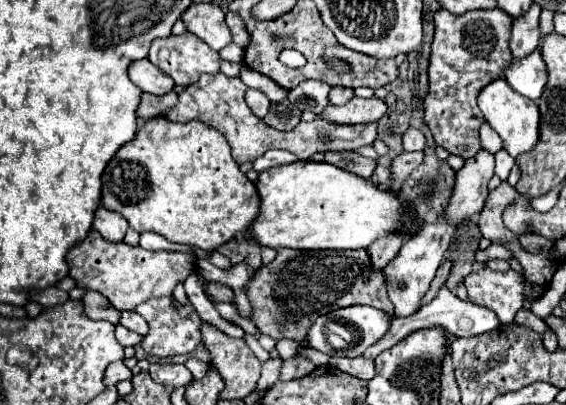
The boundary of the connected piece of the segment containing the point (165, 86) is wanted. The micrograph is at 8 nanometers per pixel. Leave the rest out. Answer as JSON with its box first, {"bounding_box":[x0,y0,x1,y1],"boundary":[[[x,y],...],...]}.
{"bounding_box":[129,59,173,95],"boundary":[[[137,59],[129,65],[129,79],[145,93],[165,95],[173,89],[173,79],[159,71],[149,59]]]}

